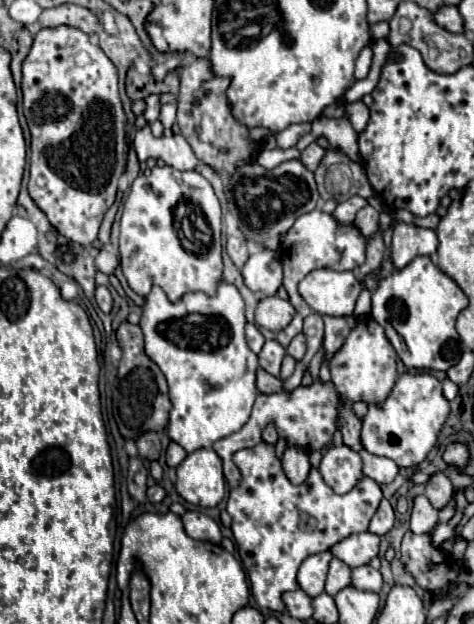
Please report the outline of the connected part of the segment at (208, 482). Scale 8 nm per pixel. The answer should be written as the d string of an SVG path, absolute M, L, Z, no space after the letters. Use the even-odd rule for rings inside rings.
M197 449L177 465L177 493L193 505L215 507L225 497L221 459L213 449Z

